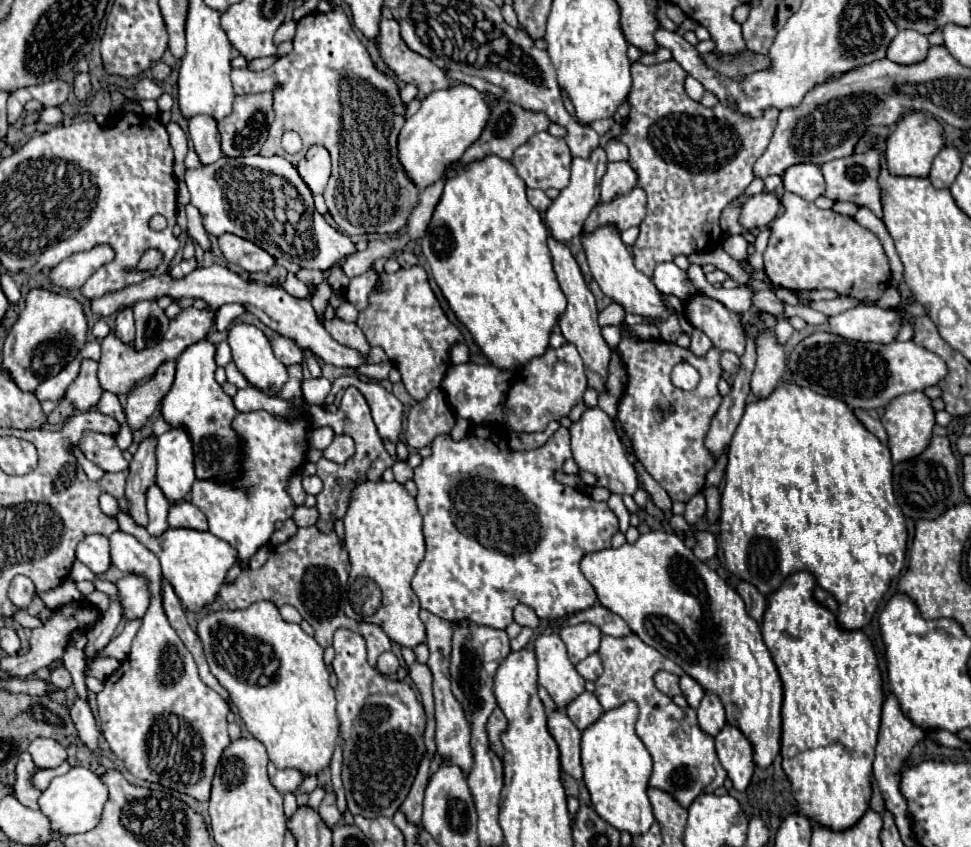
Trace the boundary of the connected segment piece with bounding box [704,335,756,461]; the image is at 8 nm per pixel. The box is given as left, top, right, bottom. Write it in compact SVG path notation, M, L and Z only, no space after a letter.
M752 335L746 337L746 351L740 357L740 361L742 361L742 365L734 379L734 385L732 385L730 393L722 399L722 405L716 411L712 425L704 439L706 449L712 453L712 457L716 461L722 457L722 453L728 451L734 431L744 415L744 405L746 405L748 393L750 393L750 375L752 375L754 363L756 363L756 347L752 341Z

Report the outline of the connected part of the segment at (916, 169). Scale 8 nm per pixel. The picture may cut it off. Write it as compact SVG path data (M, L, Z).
M910 113L898 121L896 129L888 135L886 141L888 141L886 161L888 161L890 173L912 175L912 177L928 177L936 153L944 147L944 129L934 117L928 117L924 113Z

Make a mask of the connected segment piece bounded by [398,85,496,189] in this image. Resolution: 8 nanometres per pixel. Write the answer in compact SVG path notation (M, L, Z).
M454 85L442 91L430 93L418 113L406 119L400 137L398 137L398 151L400 163L404 165L408 177L420 187L428 187L442 177L442 171L448 163L458 161L464 151L480 137L488 117L492 113L488 101L494 101L496 95L482 93L470 85Z

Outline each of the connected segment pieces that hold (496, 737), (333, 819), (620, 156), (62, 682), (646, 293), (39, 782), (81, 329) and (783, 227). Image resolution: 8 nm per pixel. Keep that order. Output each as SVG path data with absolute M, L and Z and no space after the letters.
M496 709L488 721L488 737L490 737L490 745L492 749L502 757L502 743L500 743L500 733L506 727L506 717L500 709Z
M326 793L326 797L322 799L318 811L320 811L322 821L324 821L326 825L330 825L330 827L334 827L334 825L342 819L342 813L340 813L338 807L336 807L336 795L334 795L334 793Z
M608 141L606 143L606 153L610 161L624 161L628 159L628 147L622 141Z
M64 663L58 665L56 669L52 669L52 673L50 673L50 683L56 685L56 687L60 687L60 689L66 689L66 687L72 685L70 673L68 673L68 669L66 669Z
M600 225L594 231L582 231L582 247L588 257L590 273L598 281L600 289L604 291L606 297L612 301L624 305L626 313L636 313L636 315L648 315L648 317L660 317L662 321L668 317L668 311L662 303L662 297L650 277L640 273L634 267L634 259L628 251L628 247L620 239L620 229L616 225Z
M62 763L60 767L54 767L54 769L42 769L42 771L36 769L30 781L32 781L32 785L34 785L38 791L44 791L44 789L48 789L48 785L50 785L50 781L52 781L54 777L64 775L68 769L70 769L68 763Z
M34 287L28 291L26 307L6 335L2 365L22 391L34 391L38 383L58 375L64 365L78 357L86 343L86 331L88 319L84 307L74 297Z
M784 193L784 211L772 223L772 235L764 251L764 271L774 287L788 291L832 289L864 303L878 301L890 285L892 273L888 257L878 237L858 225L852 217L818 209L812 201Z

